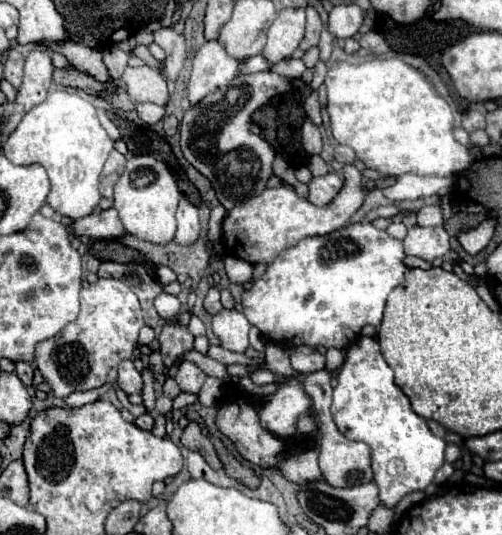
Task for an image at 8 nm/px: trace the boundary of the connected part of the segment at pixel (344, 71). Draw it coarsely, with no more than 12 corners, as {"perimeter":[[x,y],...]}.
{"perimeter":[[398,58],[326,74],[334,147],[382,176],[472,164],[450,104]]}

